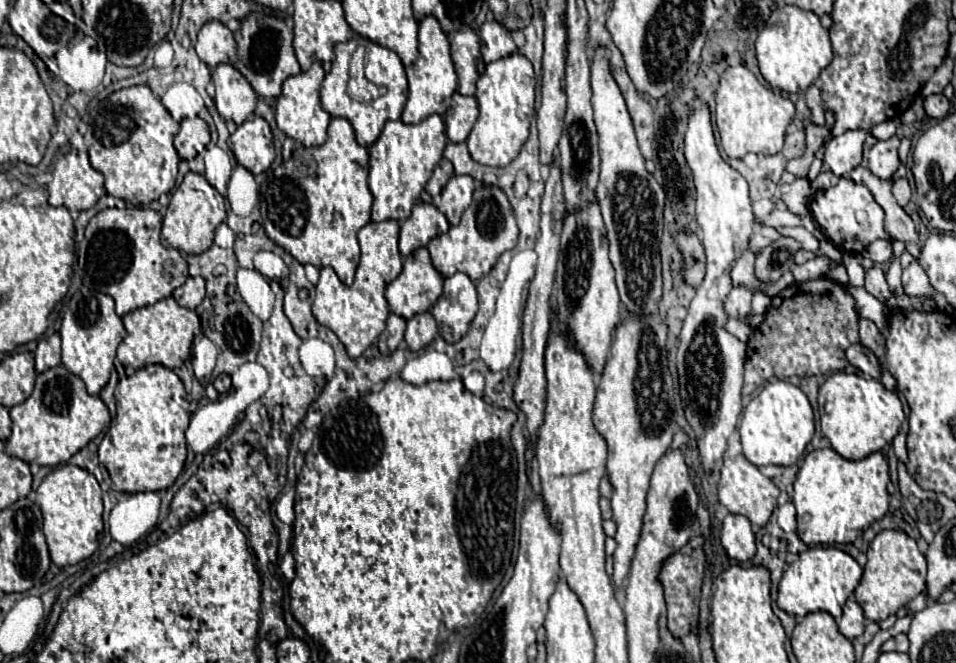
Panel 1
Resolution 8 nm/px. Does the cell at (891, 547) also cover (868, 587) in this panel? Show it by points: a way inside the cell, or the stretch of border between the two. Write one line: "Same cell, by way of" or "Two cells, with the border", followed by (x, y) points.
Same cell, by way of (883, 589)

